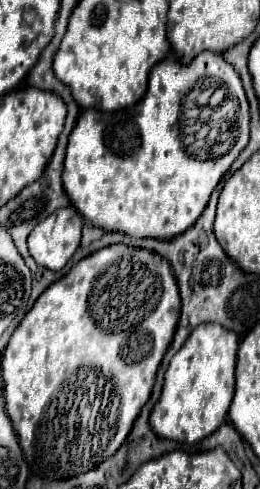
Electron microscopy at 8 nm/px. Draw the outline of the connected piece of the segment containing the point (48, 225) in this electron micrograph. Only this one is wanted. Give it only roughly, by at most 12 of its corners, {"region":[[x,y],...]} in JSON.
{"region":[[61,208],[29,234],[37,264],[57,272],[81,242],[83,218]]}

